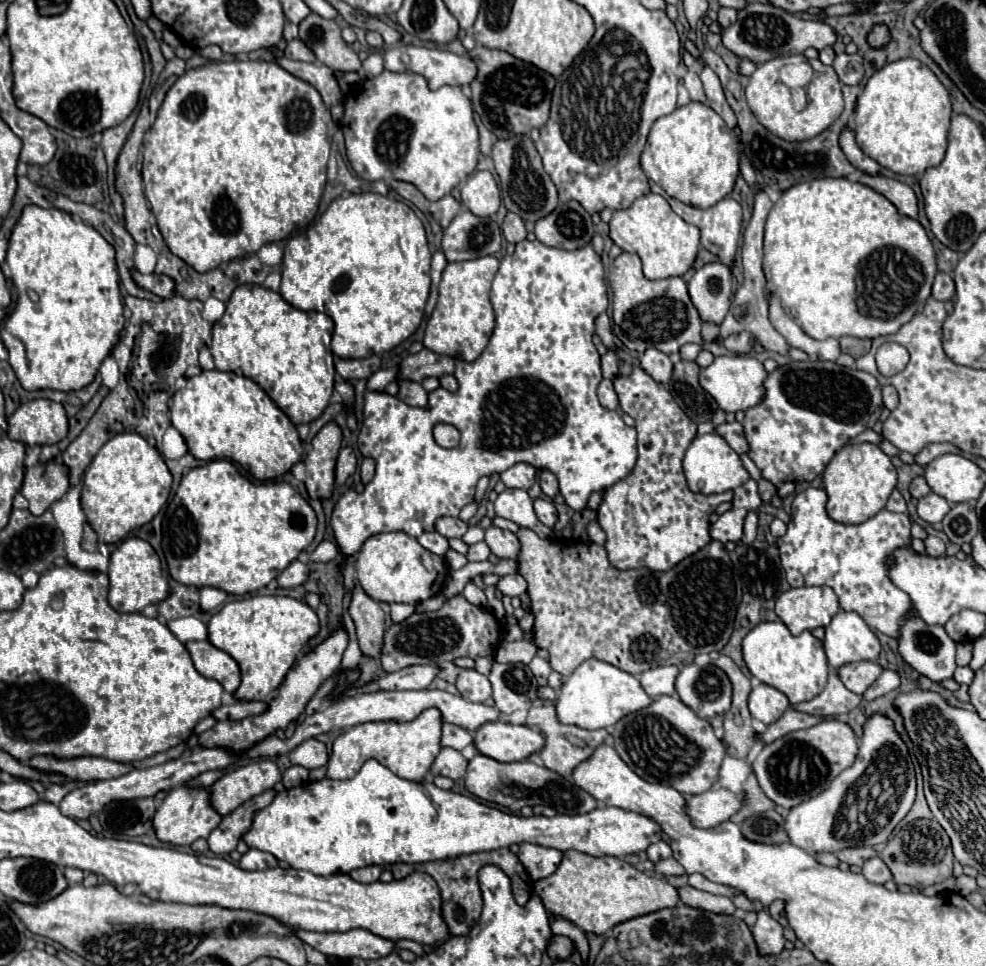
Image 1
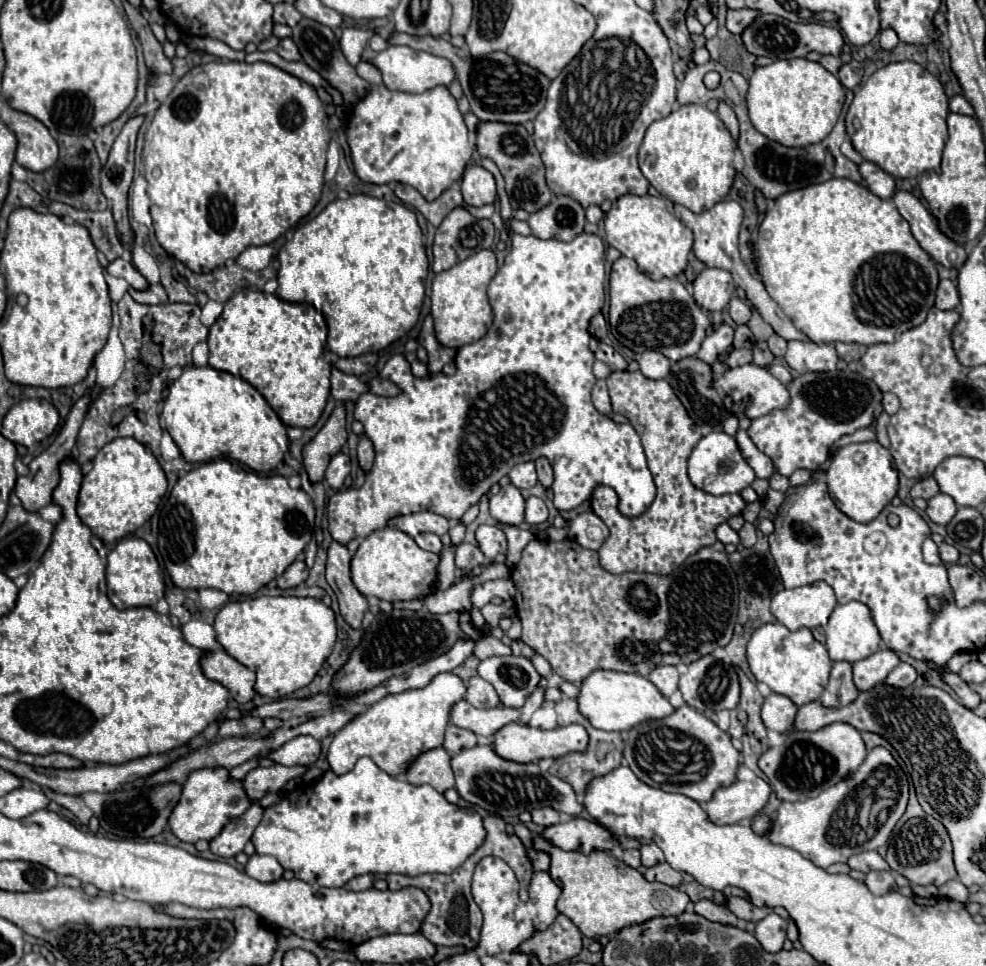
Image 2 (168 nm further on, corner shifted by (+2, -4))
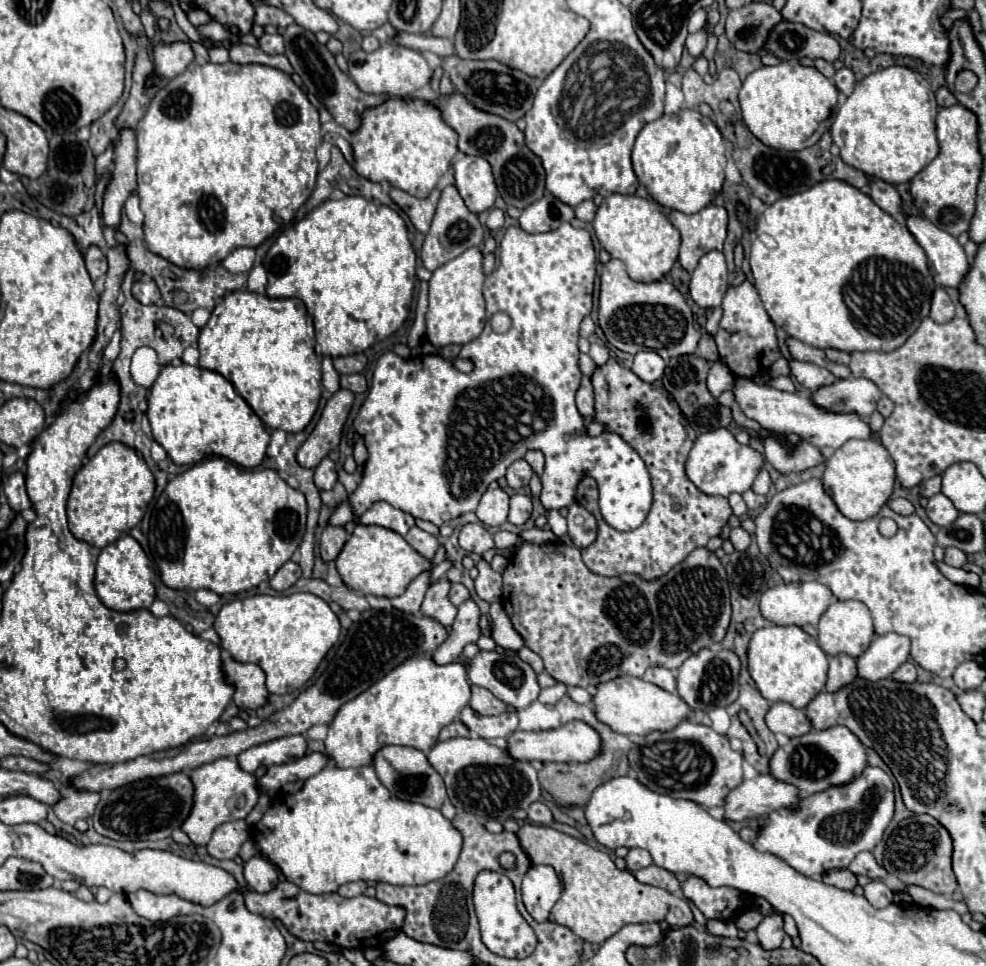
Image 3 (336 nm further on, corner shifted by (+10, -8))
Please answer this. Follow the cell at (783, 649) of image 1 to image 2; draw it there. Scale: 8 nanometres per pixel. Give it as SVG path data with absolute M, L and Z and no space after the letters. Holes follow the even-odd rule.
M781 622L763 624L753 632L747 644L747 662L757 682L763 682L773 692L791 698L797 706L805 706L809 702L819 700L831 672L829 652L821 642L813 638L811 630L799 628L791 632Z

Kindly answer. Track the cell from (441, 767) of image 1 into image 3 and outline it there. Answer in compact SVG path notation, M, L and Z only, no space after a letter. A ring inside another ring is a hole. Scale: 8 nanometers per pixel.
M409 746L381 748L375 754L375 772L377 772L379 780L385 784L385 788L389 788L389 792L393 792L401 800L411 800L411 802L419 802L419 804L425 804L431 808L441 808L441 804L447 798L445 784L443 784L439 772L429 764L427 754L417 748L409 748Z

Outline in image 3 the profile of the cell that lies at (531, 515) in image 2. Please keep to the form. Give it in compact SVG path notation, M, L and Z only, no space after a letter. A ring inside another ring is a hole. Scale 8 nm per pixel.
M521 494L511 496L509 522L517 524L517 526L523 526L531 518L531 510L533 510L533 506L531 506L531 498L529 496L521 496Z

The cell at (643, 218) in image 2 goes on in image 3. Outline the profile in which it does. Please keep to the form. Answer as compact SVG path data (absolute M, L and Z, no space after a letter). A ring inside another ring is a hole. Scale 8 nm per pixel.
M611 194L601 202L593 220L595 236L599 244L617 260L627 266L627 274L637 282L657 282L663 280L673 264L677 262L681 238L677 228L661 212L655 200L639 196Z

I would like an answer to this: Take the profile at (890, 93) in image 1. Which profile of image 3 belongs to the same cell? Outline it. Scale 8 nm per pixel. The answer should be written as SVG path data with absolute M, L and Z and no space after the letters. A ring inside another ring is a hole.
M889 66L855 84L853 94L837 108L831 136L841 150L843 162L867 176L901 184L909 182L939 154L935 136L937 112L935 94L919 72L905 66Z

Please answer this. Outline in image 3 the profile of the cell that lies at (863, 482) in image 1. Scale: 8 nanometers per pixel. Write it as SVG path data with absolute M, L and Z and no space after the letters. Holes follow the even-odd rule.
M849 440L837 448L825 464L823 484L829 486L831 498L839 512L849 520L867 520L887 504L895 482L895 464L889 452L875 440Z

